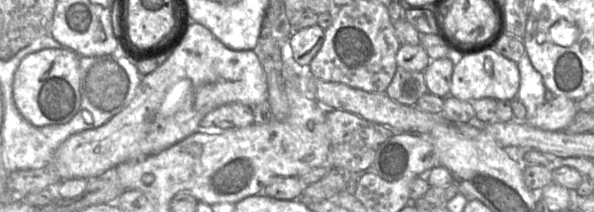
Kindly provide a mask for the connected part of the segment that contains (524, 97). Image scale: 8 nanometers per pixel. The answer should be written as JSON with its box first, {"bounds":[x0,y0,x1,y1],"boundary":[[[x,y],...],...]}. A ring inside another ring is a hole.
{"bounds":[517,53,548,117],"boundary":[[[527,53],[517,62],[520,84],[517,99],[526,107],[528,117],[533,116],[545,102],[548,90],[541,74],[533,67]]]}

